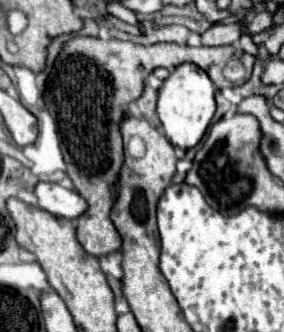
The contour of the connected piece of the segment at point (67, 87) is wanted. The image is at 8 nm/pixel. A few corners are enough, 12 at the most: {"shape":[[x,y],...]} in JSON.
{"shape":[[75,37],[47,77],[67,173],[89,203],[77,239],[121,249],[111,223],[119,123],[159,67],[219,89],[231,45]]}

